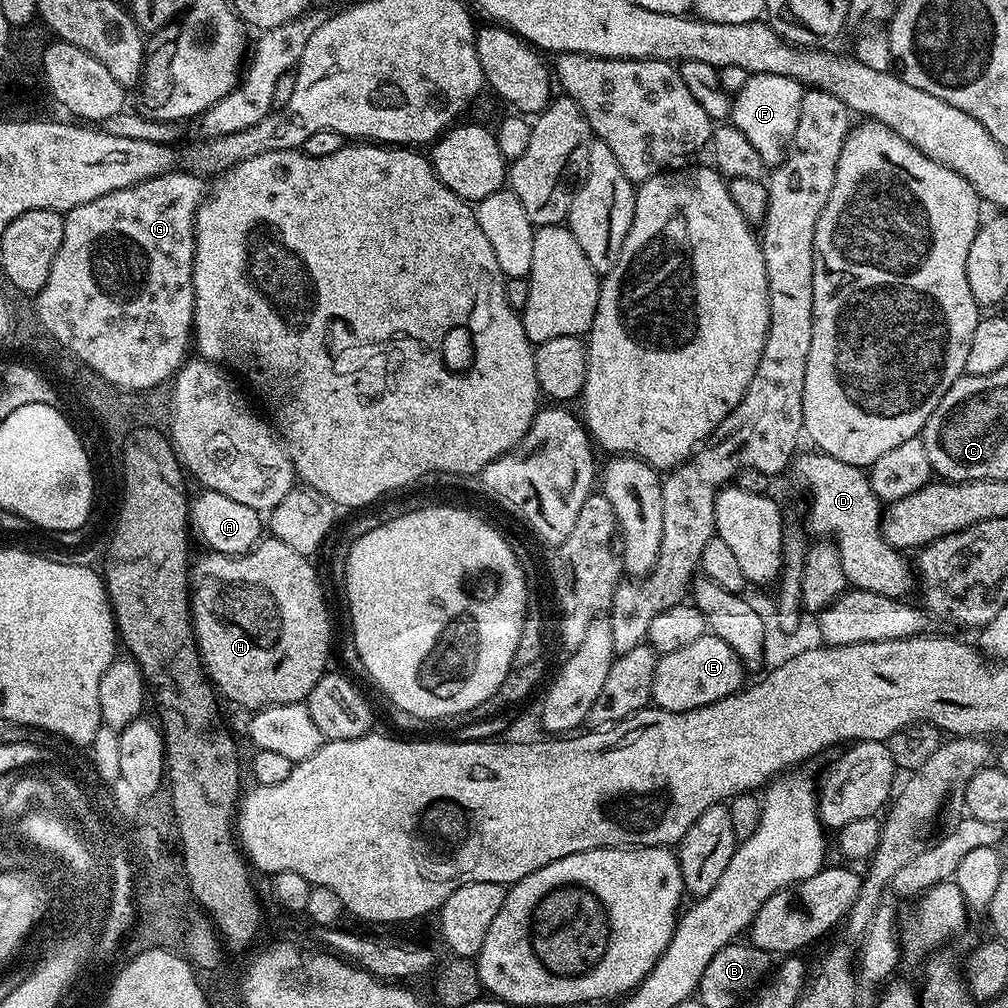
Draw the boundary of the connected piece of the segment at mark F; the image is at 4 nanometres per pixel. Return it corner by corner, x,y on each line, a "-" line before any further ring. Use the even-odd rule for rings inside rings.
753,73
746,86
732,96
730,122
749,139
767,167
777,166
788,154
797,132
805,91
803,84
791,76

